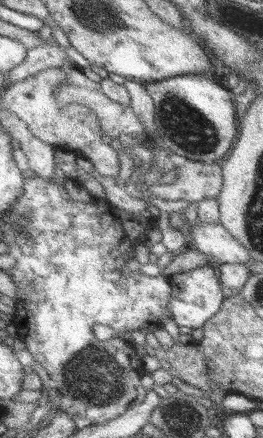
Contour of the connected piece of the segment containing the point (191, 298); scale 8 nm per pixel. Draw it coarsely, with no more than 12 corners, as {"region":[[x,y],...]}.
{"region":[[214,265],[170,275],[169,308],[198,329],[222,305]]}

